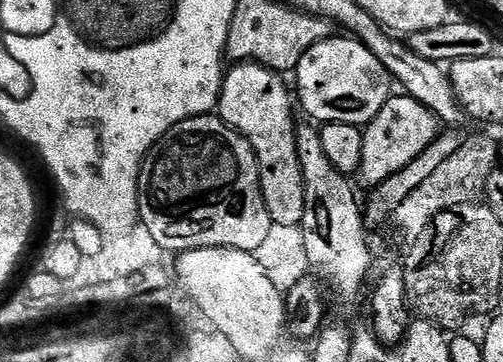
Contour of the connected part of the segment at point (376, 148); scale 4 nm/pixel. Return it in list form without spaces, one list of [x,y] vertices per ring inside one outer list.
[[[406,93],[392,94],[386,105],[373,117],[373,121],[362,128],[363,148],[361,163],[357,172],[358,178],[363,178],[367,189],[374,189],[383,183],[393,173],[405,169],[409,161],[421,157],[425,149],[441,134],[441,124],[421,101]]]

